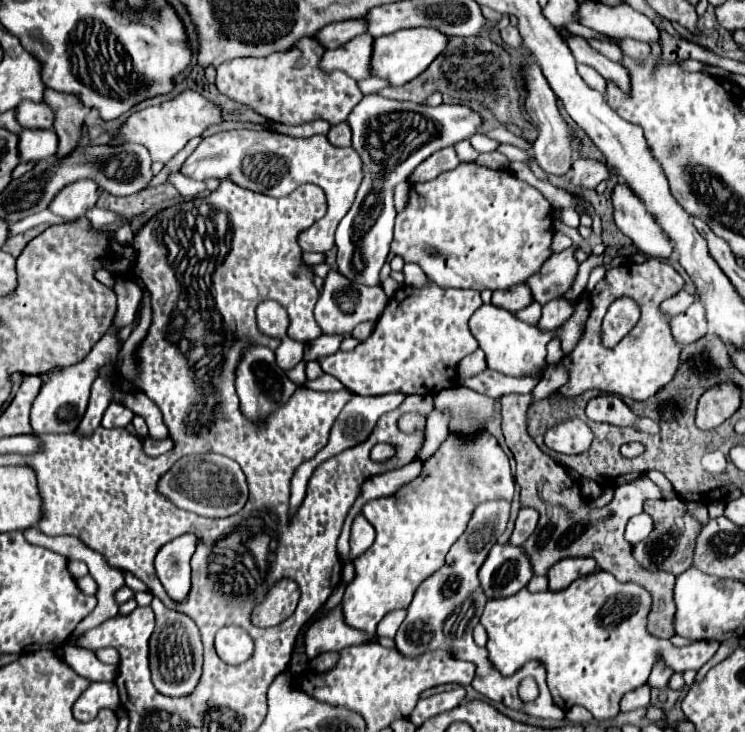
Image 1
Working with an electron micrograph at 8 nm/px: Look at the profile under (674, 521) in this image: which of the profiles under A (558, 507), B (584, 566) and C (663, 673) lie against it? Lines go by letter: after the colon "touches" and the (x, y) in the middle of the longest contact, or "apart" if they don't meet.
A: touches (647, 568)
B: apart
C: apart

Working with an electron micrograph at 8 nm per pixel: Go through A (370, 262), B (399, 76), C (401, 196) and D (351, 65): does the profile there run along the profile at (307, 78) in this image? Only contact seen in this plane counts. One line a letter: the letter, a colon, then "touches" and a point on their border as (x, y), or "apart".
A: touches (354, 107)
B: apart
C: apart
D: touches (334, 70)

